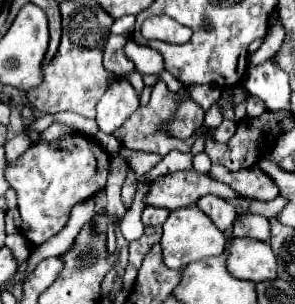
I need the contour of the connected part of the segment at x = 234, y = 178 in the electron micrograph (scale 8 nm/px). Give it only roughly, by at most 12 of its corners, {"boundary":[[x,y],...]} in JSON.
{"boundary":[[213,165],[213,179],[247,199],[271,201],[279,195],[259,167],[229,171]]}

